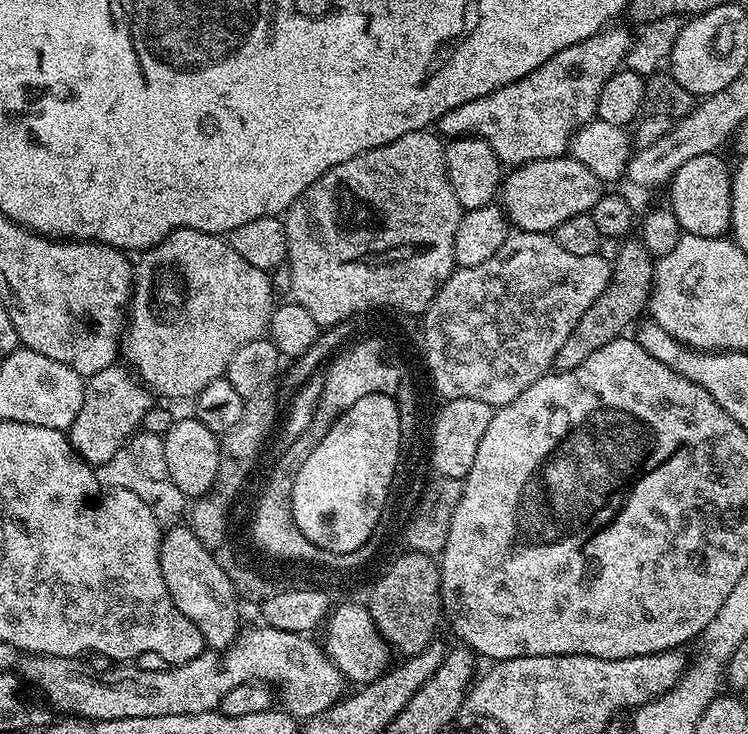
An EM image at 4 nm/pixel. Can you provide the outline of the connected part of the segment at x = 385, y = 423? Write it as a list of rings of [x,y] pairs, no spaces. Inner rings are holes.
[[[370,394],[359,402],[354,402],[330,426],[330,434],[318,442],[314,454],[306,458],[298,478],[294,478],[292,491],[292,509],[294,522],[314,546],[327,552],[346,554],[356,551],[373,533],[377,531],[376,523],[384,512],[384,503],[388,500],[388,491],[392,488],[392,479],[398,472],[400,458],[399,406],[392,396]]]

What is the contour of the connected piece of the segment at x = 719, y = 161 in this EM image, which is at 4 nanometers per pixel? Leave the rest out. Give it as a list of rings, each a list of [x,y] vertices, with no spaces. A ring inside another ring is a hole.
[[[711,152],[698,154],[682,166],[672,176],[672,203],[670,209],[677,216],[681,229],[702,238],[723,237],[732,226],[732,177],[730,164],[723,160],[723,155]]]

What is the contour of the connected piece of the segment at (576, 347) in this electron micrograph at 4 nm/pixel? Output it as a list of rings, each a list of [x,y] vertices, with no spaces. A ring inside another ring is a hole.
[[[640,238],[632,239],[625,239],[621,243],[618,258],[611,261],[612,277],[606,290],[598,296],[590,310],[586,310],[586,314],[578,318],[578,326],[570,330],[570,338],[562,342],[562,350],[558,350],[556,355],[555,371],[565,372],[574,370],[574,366],[582,366],[582,362],[586,362],[590,354],[602,350],[602,346],[609,342],[621,339],[627,333],[624,331],[628,327],[629,331],[645,315],[654,287],[654,257]]]

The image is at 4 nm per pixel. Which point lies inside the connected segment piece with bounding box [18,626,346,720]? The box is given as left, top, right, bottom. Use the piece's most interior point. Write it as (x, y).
(309, 683)

